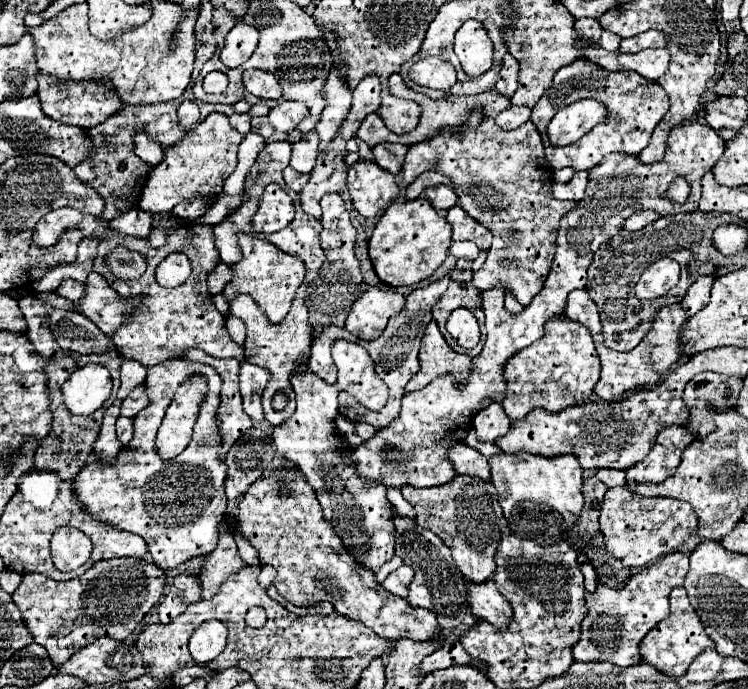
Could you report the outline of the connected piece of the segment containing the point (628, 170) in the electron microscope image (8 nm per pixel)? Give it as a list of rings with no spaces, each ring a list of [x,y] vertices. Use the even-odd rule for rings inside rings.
[[[688,122],[684,126],[674,128],[668,138],[672,138],[672,144],[668,144],[668,152],[662,160],[654,164],[642,164],[638,156],[610,154],[598,164],[598,168],[592,168],[588,172],[586,196],[578,202],[576,208],[572,208],[560,220],[552,270],[544,282],[544,288],[536,294],[536,300],[532,300],[522,314],[510,316],[504,308],[504,288],[492,288],[490,292],[482,292],[487,335],[482,354],[474,358],[474,370],[470,374],[468,384],[464,388],[456,388],[452,376],[442,376],[428,384],[424,390],[406,394],[402,398],[402,410],[398,420],[378,430],[374,438],[364,442],[362,446],[354,448],[356,472],[362,478],[380,480],[386,486],[398,488],[402,484],[448,484],[456,476],[454,466],[450,464],[450,460],[446,460],[450,444],[464,440],[466,432],[470,430],[472,414],[482,402],[482,398],[492,398],[496,402],[504,400],[506,382],[502,372],[506,360],[514,352],[530,346],[540,336],[544,336],[544,324],[550,318],[560,316],[564,312],[566,296],[576,288],[584,288],[586,268],[590,266],[594,252],[604,242],[614,238],[624,226],[624,220],[636,212],[656,210],[658,214],[666,216],[698,208],[700,180],[720,160],[724,152],[724,140],[710,126],[698,122]],[[680,176],[692,186],[690,198],[684,204],[676,204],[666,198],[668,186]]]

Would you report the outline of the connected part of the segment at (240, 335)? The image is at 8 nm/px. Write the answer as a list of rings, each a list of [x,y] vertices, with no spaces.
[[[229,315],[226,319],[226,326],[232,326],[232,331],[230,331],[230,337],[236,344],[244,344],[244,340],[246,340],[246,324],[240,320],[240,318],[236,318],[236,316]]]

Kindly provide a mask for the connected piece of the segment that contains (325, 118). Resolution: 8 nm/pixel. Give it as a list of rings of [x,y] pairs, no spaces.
[[[336,64],[326,80],[324,92],[326,92],[326,108],[322,112],[320,122],[316,124],[316,132],[320,136],[320,150],[326,148],[326,144],[334,138],[334,132],[338,132],[338,124],[342,124],[352,104],[352,92],[346,88],[346,82],[342,82]]]

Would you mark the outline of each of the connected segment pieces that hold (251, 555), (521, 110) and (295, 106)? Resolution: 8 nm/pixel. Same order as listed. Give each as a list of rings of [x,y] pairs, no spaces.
[[[232,516],[232,520],[230,522],[233,524],[234,528],[234,541],[236,542],[236,545],[238,547],[238,553],[242,557],[242,559],[245,561],[248,565],[260,565],[260,561],[258,558],[258,552],[257,550],[251,546],[251,544],[246,541],[240,534],[238,534],[238,531],[236,530],[237,525],[237,517]]]
[[[512,106],[506,108],[496,116],[496,124],[504,130],[514,130],[522,126],[526,120],[530,120],[530,108],[528,106]]]
[[[282,102],[276,108],[270,110],[268,118],[270,124],[278,130],[278,132],[292,132],[298,128],[298,124],[310,114],[306,104],[300,102]]]

